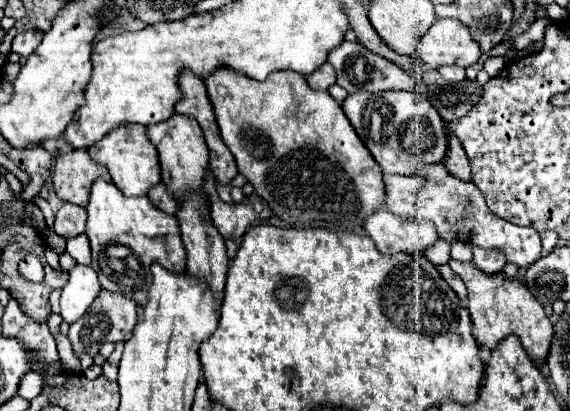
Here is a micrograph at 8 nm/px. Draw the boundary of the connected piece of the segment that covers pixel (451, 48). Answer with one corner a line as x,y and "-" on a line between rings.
437,18
435,24
429,28
429,32
421,38
417,54
429,68
439,68
441,64
459,64
459,66
467,68
481,58
481,48
473,40
471,32
467,28
463,28
463,24
459,20

